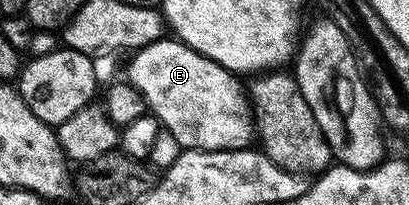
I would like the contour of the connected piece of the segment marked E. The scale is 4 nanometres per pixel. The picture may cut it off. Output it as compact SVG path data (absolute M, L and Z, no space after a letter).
M171 36L134 51L130 55L131 67L126 77L146 100L150 113L159 119L164 131L171 133L173 141L183 150L245 150L253 142L253 102L232 71L208 58L206 54L189 48Z

